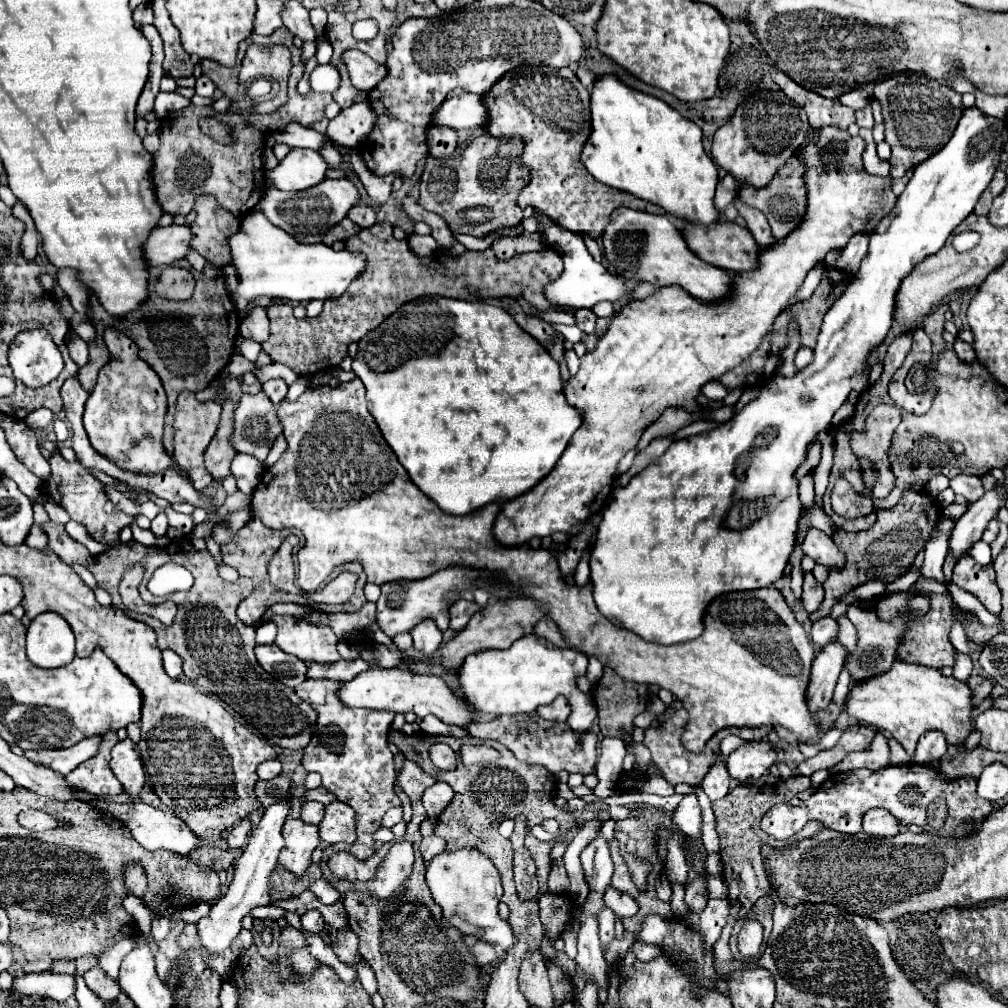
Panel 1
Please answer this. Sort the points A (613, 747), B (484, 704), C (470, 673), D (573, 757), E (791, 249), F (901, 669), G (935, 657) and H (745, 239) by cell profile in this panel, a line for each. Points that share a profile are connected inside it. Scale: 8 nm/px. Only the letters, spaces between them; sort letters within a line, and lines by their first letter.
A
B C
D
E
F
G
H

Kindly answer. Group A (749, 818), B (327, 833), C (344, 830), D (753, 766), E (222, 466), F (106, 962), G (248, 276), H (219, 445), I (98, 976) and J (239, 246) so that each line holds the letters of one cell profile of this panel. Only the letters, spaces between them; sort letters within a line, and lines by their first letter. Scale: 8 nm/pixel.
A
B C
D
E H
F
G J
I

